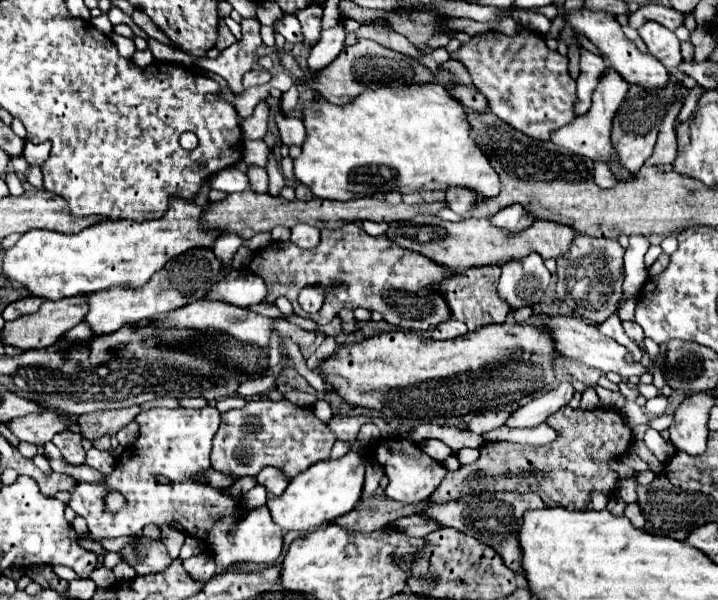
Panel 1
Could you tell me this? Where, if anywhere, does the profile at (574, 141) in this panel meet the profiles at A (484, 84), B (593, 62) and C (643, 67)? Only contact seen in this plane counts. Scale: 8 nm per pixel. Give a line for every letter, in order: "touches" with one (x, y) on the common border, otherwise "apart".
A: touches (561, 127)
B: touches (593, 93)
C: touches (619, 75)

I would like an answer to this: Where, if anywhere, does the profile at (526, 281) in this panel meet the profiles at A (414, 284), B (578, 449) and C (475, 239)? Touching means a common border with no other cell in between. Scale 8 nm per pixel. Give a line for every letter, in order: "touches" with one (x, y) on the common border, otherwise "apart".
A: apart
B: apart
C: touches (523, 257)

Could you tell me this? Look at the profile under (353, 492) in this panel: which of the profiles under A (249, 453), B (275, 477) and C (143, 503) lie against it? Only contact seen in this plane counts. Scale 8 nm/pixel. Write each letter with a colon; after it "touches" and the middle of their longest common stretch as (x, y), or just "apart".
A: touches (309, 467)
B: touches (281, 493)
C: touches (273, 520)

